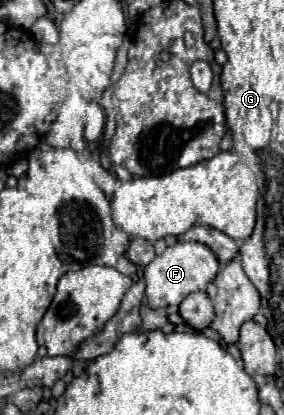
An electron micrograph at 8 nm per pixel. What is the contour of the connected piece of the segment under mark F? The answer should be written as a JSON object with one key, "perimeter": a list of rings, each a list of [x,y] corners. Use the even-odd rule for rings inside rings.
{"perimeter":[[[182,243],[166,247],[162,255],[156,255],[152,263],[144,267],[146,281],[146,305],[150,309],[160,309],[168,305],[180,305],[182,299],[194,291],[206,291],[206,285],[214,281],[220,263],[216,255],[202,243]]]}

